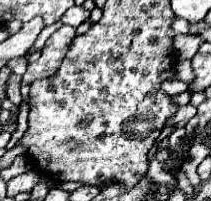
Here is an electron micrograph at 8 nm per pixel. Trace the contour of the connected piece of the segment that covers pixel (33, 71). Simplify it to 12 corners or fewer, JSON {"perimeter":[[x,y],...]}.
{"perimeter":[[62,25],[50,35],[40,59],[28,65],[22,85],[54,75],[76,37]]}

